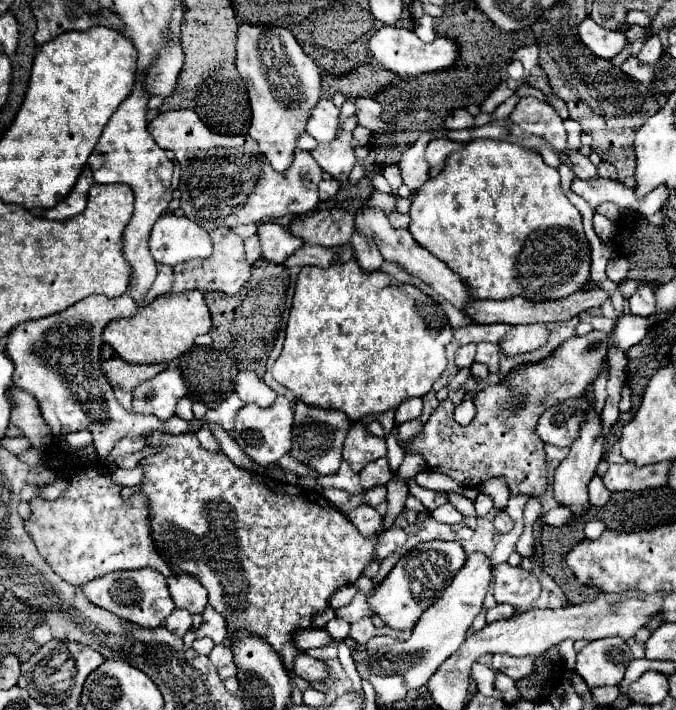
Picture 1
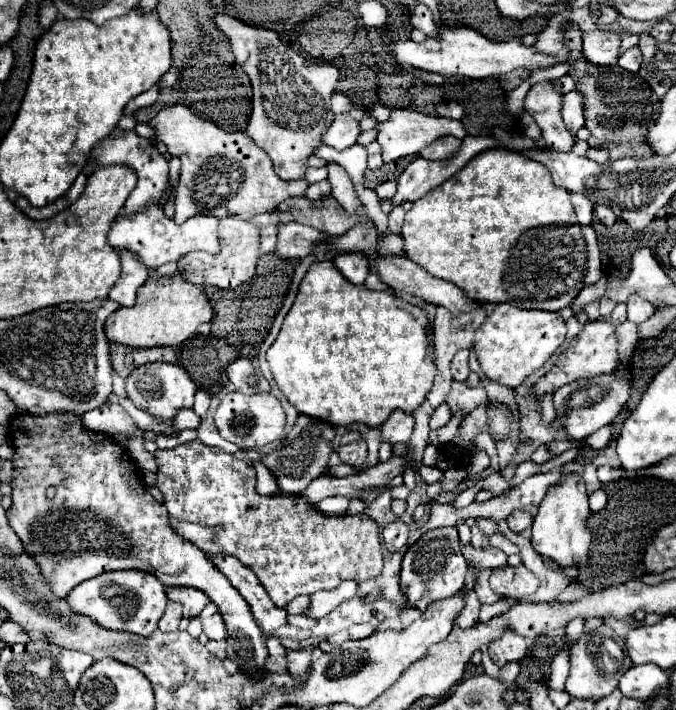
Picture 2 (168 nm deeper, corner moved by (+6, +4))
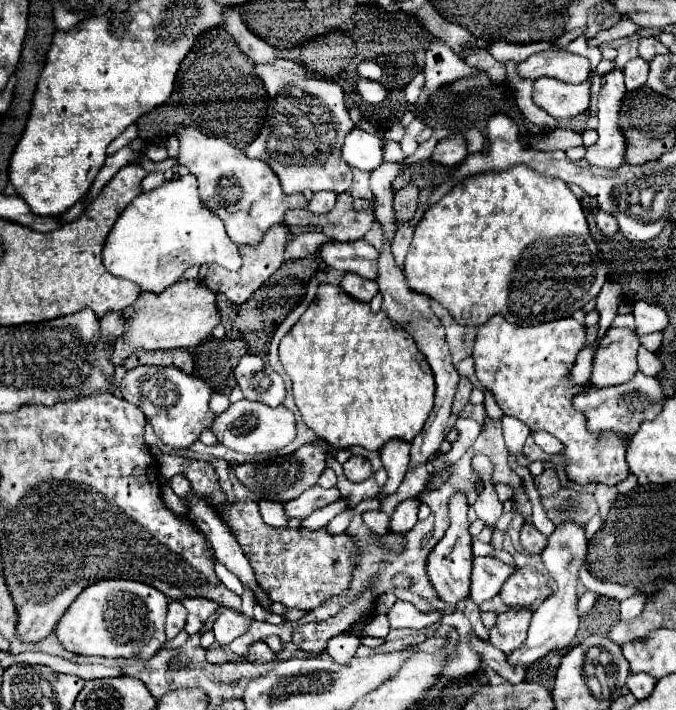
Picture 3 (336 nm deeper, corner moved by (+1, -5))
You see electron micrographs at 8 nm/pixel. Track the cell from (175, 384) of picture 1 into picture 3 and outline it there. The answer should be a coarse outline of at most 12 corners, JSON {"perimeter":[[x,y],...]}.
{"perimeter":[[135,367],[121,397],[169,447],[213,425],[213,389],[177,367]]}

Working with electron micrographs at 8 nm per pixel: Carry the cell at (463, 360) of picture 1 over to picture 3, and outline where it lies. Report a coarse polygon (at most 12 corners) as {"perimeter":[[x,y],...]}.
{"perimeter":[[461,377],[453,401],[453,415],[469,403],[471,381]]}

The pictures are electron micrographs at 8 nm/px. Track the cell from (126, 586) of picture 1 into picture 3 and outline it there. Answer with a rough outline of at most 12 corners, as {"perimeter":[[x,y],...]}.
{"perimeter":[[129,579],[89,585],[55,627],[75,655],[151,659],[167,597]]}

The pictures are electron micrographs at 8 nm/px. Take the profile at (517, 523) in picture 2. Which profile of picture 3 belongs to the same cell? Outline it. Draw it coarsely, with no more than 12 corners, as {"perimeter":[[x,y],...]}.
{"perimeter":[[523,525],[521,545],[527,553],[541,553],[547,537],[533,525]]}

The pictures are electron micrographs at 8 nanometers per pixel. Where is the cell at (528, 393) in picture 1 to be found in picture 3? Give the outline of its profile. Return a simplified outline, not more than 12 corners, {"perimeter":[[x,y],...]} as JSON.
{"perimeter":[[611,327],[595,353],[595,387],[639,371],[635,331]]}

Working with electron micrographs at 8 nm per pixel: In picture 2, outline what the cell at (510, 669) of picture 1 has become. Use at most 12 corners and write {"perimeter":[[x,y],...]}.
{"perimeter":[[506,632],[488,646],[494,664],[520,662],[528,652],[526,640]]}

